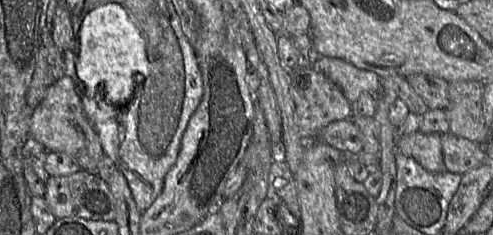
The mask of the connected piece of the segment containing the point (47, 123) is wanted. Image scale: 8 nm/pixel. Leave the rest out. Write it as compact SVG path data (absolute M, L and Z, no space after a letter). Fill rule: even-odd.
M64 76L50 86L44 99L32 112L30 137L41 143L47 151L67 154L83 171L96 173L104 156L97 132L85 113L82 97L69 76Z

